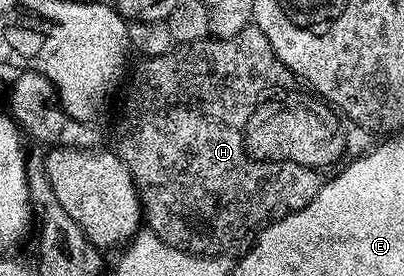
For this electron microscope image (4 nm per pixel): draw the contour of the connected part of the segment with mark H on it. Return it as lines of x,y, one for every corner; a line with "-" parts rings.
253,23
253,24
250,24
250,25
248,25
248,26
246,26
246,27
245,27
245,29
243,29
243,30
242,30
242,31
238,31
238,35
234,35
234,36
233,36
233,37
221,37
221,38
219,38
219,39
205,39
205,40
203,40
203,41
192,41
192,42
190,42
190,43
189,43
189,44
188,44
188,45
176,45
176,46
175,46
175,47
173,47
173,48
172,48
172,50
171,50
171,51
170,51
170,52
168,52
168,53
163,53
163,54
162,54
162,55
161,55
161,57
150,57
150,58
147,58
147,59
144,59
144,60
141,60
141,61
140,61
140,62
139,62
139,63
140,63
140,64
141,64
141,65
140,65
140,66
138,66
138,67
137,67
137,69
136,69
136,70
134,70
134,71
133,71
133,73
132,73
132,70
131,70
131,73
130,73
130,81
131,81
131,77
132,77
132,86
130,86
130,87
129,87
129,89
128,89
128,98
126,98
126,99
125,99
125,101
124,101
124,118
122,118
122,119
121,119
121,121
120,121
120,129
121,129
121,133
120,133
120,149
119,149
119,148
118,148
118,156
119,156
119,158
120,158
120,161
121,161
121,162
122,162
122,164
124,164
124,166
126,166
126,167
127,167
127,168
128,168
128,170
129,170
129,171
130,171
130,175
131,175
131,176
132,176
132,182
134,182
134,183
135,183
135,184
136,184
136,192
137,192
137,194
138,194
138,196
139,196
139,199
140,199
140,207
141,207
141,210
142,210
142,217
143,217
143,220
144,220
144,221
145,221
145,222
146,222
146,225
147,225
147,228
149,228
149,229
151,229
151,230
152,230
152,232
153,232
153,233
157,233
157,235
159,235
159,237
161,237
161,239
162,239
162,240
164,240
164,241
165,241
165,242
166,242
166,243
167,243
167,244
168,244
168,245
169,245
169,246
170,246
170,247
174,247
174,248
175,248
175,249
181,249
181,250
182,250
182,251
183,251
183,252
184,252
184,253
195,253
195,254
197,254
197,255
199,255
199,256
201,256
201,257
219,257
219,256
220,256
220,255
219,255
219,254
218,254
218,252
216,252
216,249
228,249
228,251
227,251
227,252
226,252
226,254
225,254
225,255
224,255
224,256
226,256
226,257
231,257
231,258
233,258
233,259
236,259
236,258
239,258
239,257
240,257
240,256
241,256
241,255
243,255
243,254
245,254
245,253
247,253
247,252
248,252
248,250
249,250
249,249
251,249
251,248
252,248
252,246
253,246
253,244
254,244
254,235
256,235
256,234
259,234
259,232
260,232
260,230
262,230
262,229
265,229
265,227
266,227
266,226
268,226
268,225
273,225
273,224
274,224
274,222
275,222
275,221
277,221
277,220
278,220
278,219
282,219
282,218
283,218
283,217
285,217
285,216
286,216
286,215
290,215
290,214
291,214
291,213
293,213
293,212
294,212
294,211
298,211
298,210
299,210
299,209
301,209
301,208
302,208
302,207
306,207
306,203
310,203
310,199
314,199
314,195
318,195
318,191
322,191
322,187
326,187
326,183
330,183
330,182
331,182
331,181
333,181
333,180
334,180
334,179
335,179
335,177
337,177
337,176
338,176
338,175
339,175
339,173
340,173
340,172
341,172
341,171
343,171
343,170
344,170
344,168
345,168
345,167
346,167
346,166
348,166
348,165
349,165
349,164
350,164
350,163
354,163
354,162
355,162
355,161
356,161
356,160
358,160
358,159
359,159
359,157
362,157
362,156
364,156
364,154
365,154
365,153
367,153
367,152
369,152
369,150
371,150
371,149
372,149
372,148
373,148
373,145
374,145
374,137
373,137
373,134
372,134
372,133
371,133
371,132
369,132
369,130
366,130
366,129
363,129
363,127
361,127
361,125
356,125
356,124
354,124
354,123
353,123
353,122
352,122
352,121
351,121
351,119
349,119
349,118
348,118
348,117
345,117
345,116
343,116
343,115
341,115
341,114
340,114
340,113
339,113
339,112
337,112
337,110
336,110
336,109
335,109
335,108
333,108
333,106
331,106
331,105
329,105
329,104
328,104
328,102
327,102
327,101
325,101
325,100
323,100
323,99
321,99
321,98
320,98
320,97
319,97
319,96
316,96
316,95
313,95
313,94
312,94
312,93
311,93
311,92
308,92
308,91
303,91
303,92
304,92
304,93
299,93
299,91
298,91
298,90
296,90
296,89
292,89
292,81
293,81
293,82
294,82
294,74
293,74
293,73
292,73
292,72
291,72
291,71
290,71
290,70
288,70
288,68
287,68
287,67
286,67
286,66
284,66
284,64
282,64
282,62
281,62
281,61
280,61
280,60
279,60
279,59
278,59
278,55
277,55
277,54
276,54
276,53
275,53
275,52
274,52
274,50
273,50
273,49
272,49
272,48
271,48
271,47
270,47
270,39
266,39
266,35
262,35
262,31
261,31
261,30
260,30
260,28
259,28
259,27
257,27
257,26
256,26
256,25
255,25
255,23

